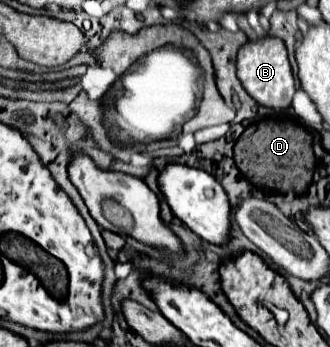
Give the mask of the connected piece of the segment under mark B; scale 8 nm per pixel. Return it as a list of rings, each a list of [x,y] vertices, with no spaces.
[[[263,36],[257,42],[247,42],[245,46],[241,46],[237,54],[237,78],[241,80],[241,86],[247,90],[247,94],[259,106],[267,106],[275,110],[285,110],[291,106],[295,94],[295,80],[287,60],[287,48],[283,40]]]

